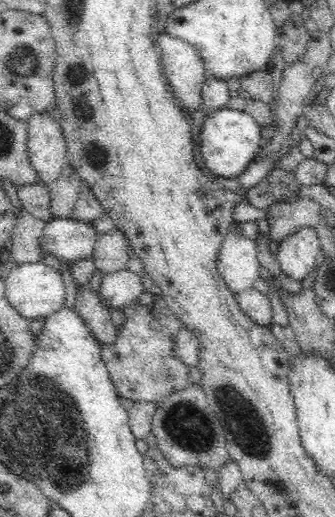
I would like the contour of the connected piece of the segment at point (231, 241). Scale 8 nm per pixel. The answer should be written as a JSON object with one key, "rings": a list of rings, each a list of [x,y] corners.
{"rings":[[[230,229],[222,241],[216,266],[232,293],[238,294],[253,287],[258,272],[256,241]]]}

